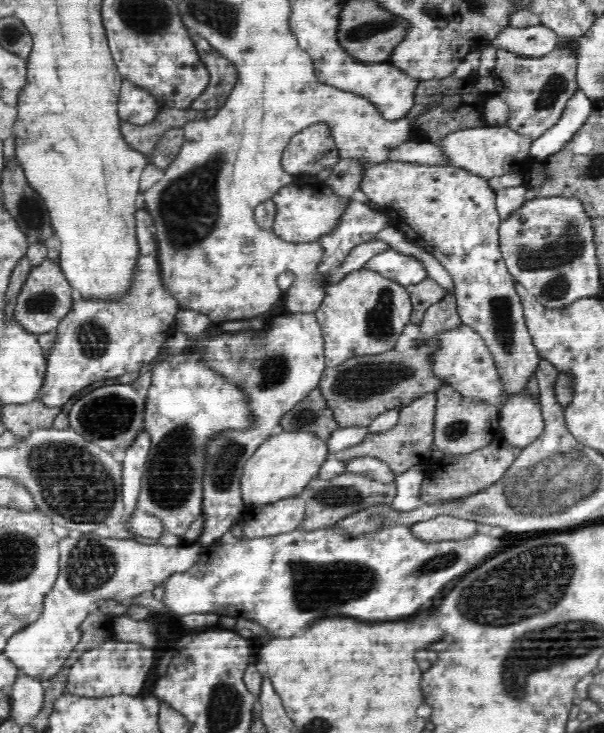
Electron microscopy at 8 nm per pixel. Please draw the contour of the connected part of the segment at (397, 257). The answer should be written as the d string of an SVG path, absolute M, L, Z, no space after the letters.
M390 248L386 252L376 254L372 260L366 262L364 266L371 271L376 271L387 279L400 283L403 287L410 284L418 284L428 278L426 269L422 263L412 256L402 254Z

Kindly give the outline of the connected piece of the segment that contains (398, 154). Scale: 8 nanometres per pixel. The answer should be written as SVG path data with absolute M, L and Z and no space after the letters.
M411 140L392 148L388 160L430 166L447 164L446 155L442 155L442 150L436 144L416 143Z

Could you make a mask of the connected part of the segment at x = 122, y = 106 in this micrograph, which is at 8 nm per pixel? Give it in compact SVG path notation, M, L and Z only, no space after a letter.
M123 79L117 107L121 122L142 126L152 122L160 109L154 96L146 89Z

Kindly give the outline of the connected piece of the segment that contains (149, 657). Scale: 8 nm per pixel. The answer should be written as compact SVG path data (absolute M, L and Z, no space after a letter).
M116 639L104 642L102 646L82 652L82 656L66 671L65 692L76 696L102 698L114 695L138 696L148 680L148 674L156 666L155 649L146 648L137 642Z

